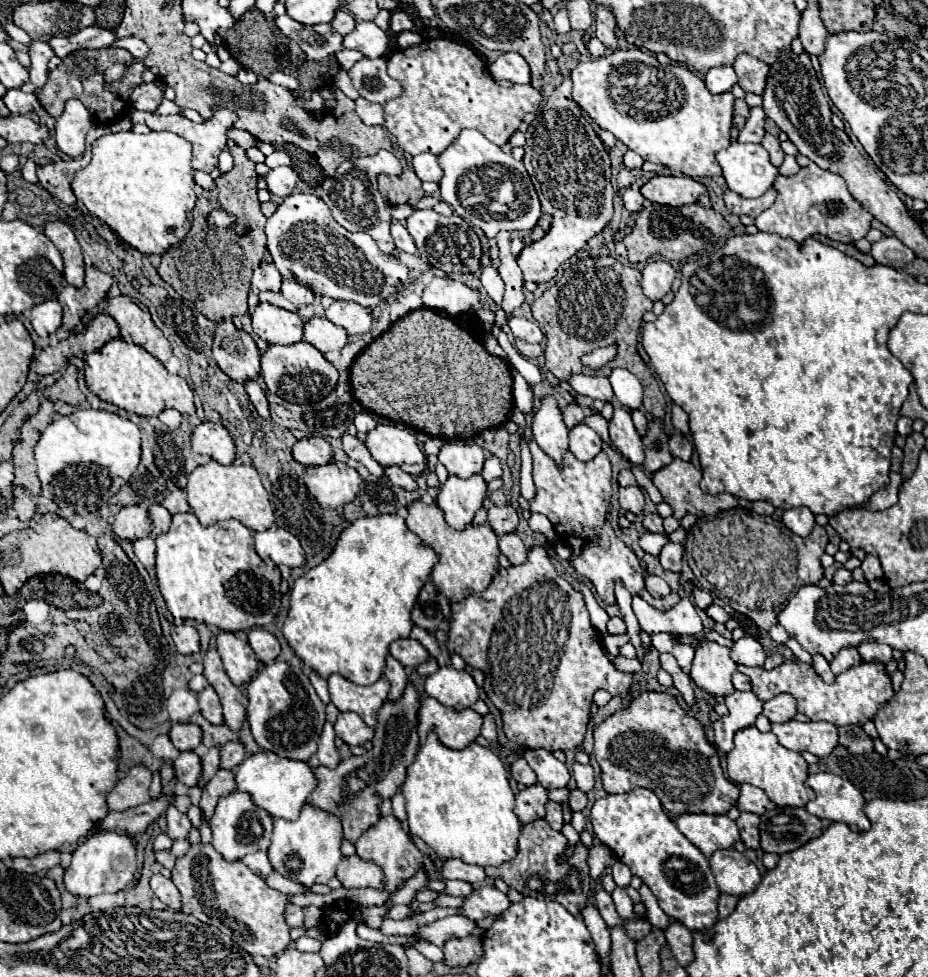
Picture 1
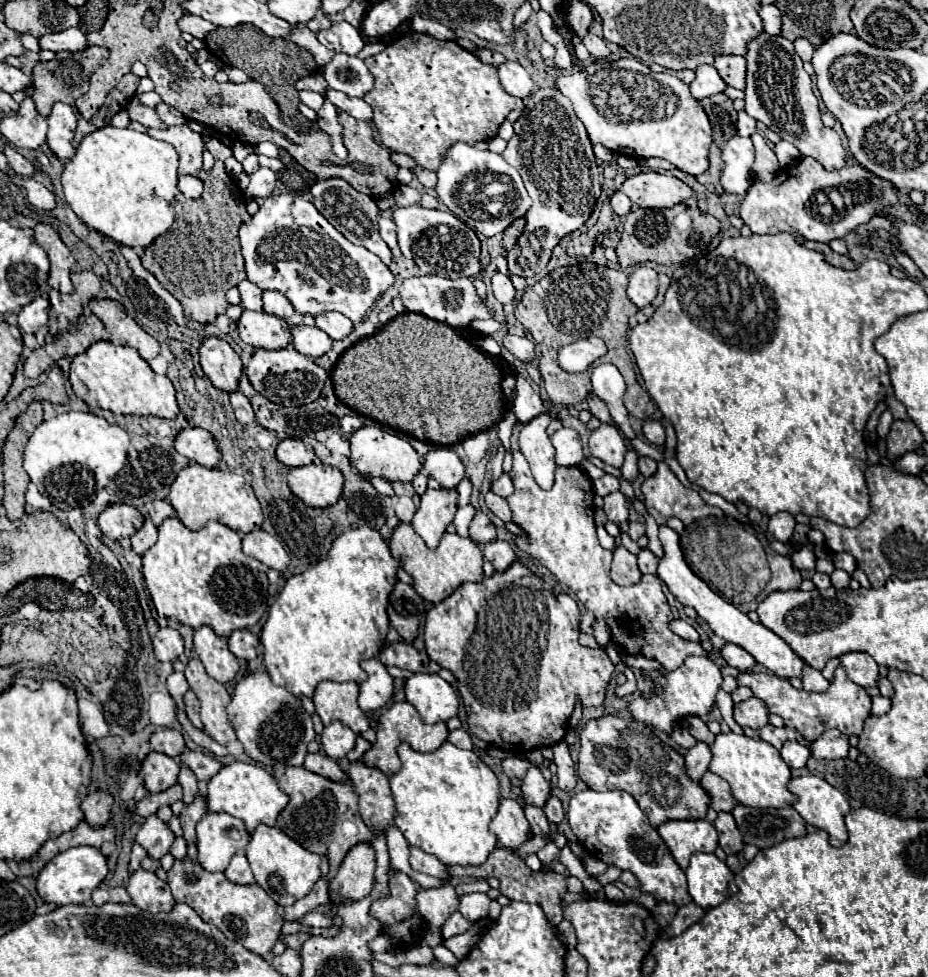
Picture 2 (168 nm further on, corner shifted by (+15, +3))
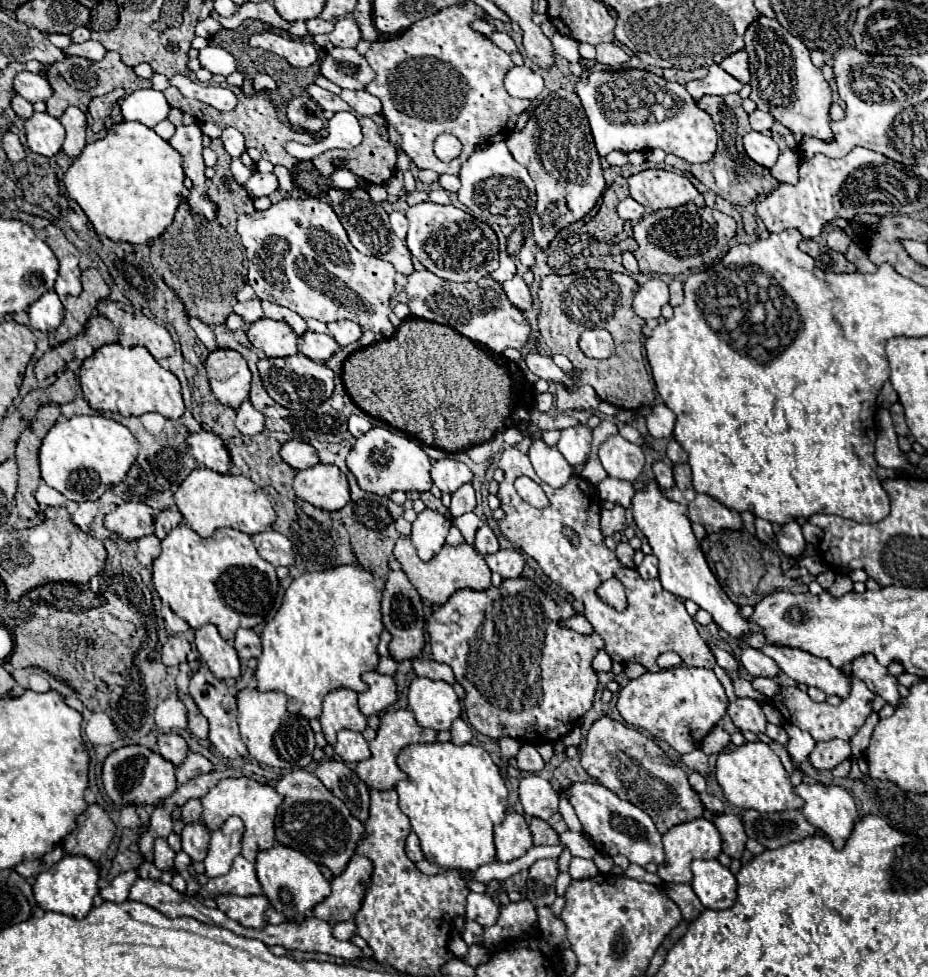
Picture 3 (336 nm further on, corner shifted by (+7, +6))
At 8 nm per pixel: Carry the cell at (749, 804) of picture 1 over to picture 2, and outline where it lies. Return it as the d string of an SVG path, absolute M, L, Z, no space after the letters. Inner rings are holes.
M707 771L703 777L701 777L701 785L707 789L707 793L711 795L711 807L715 811L733 811L735 805L739 803L733 793L731 793L731 787L725 779L721 779L719 775Z

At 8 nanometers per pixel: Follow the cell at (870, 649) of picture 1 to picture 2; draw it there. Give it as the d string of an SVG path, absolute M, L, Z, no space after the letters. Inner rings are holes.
M863 651L845 653L845 655L841 655L841 665L847 669L849 679L853 679L857 685L861 685L861 687L877 685L879 667L869 653L863 653Z

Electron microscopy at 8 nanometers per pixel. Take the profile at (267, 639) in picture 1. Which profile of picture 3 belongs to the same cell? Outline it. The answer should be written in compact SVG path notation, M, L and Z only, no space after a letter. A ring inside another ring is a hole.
M239 628L235 634L235 650L237 650L237 656L243 660L259 658L261 656L261 640L253 630Z

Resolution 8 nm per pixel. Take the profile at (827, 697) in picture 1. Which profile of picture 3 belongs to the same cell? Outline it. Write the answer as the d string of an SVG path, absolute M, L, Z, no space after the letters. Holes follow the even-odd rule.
M851 678L851 680L853 680L853 684L851 684L851 694L849 694L845 700L841 700L841 704L839 704L837 708L829 706L827 702L817 704L817 702L809 700L807 692L799 690L797 686L795 686L795 688L783 688L775 698L771 698L771 702L773 702L773 706L783 714L783 718L785 718L789 724L793 724L793 726L797 726L797 728L809 732L809 734L813 736L813 740L817 740L817 742L819 742L819 740L831 740L831 738L849 740L849 738L865 724L867 716L873 712L873 710L871 710L871 702L873 702L873 698L875 698L875 694L873 694L861 680L857 680L857 678Z

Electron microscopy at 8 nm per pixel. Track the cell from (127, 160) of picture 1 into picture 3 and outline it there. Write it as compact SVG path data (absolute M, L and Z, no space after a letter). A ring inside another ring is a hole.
M141 122L115 124L103 140L87 144L63 178L67 194L83 208L97 234L129 244L145 244L165 232L183 198L183 180L179 152Z

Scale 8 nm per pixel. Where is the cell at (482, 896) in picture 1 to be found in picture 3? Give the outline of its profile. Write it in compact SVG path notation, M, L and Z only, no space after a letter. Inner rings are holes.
M471 892L467 896L467 920L475 920L477 924L485 926L493 926L499 918L499 908L493 902L493 898L489 894L475 894Z

